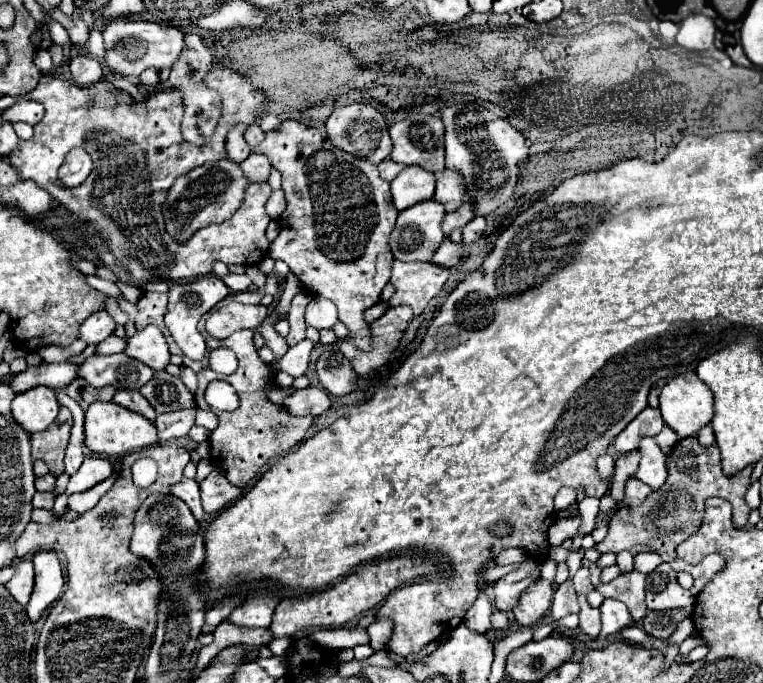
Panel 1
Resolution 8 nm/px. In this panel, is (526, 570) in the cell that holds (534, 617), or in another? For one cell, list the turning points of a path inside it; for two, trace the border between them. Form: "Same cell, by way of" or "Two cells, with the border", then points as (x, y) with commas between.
Two cells, with the border (510, 613), (515, 608), (521, 593), (528, 587), (530, 587), (534, 582), (537, 582), (540, 578)

